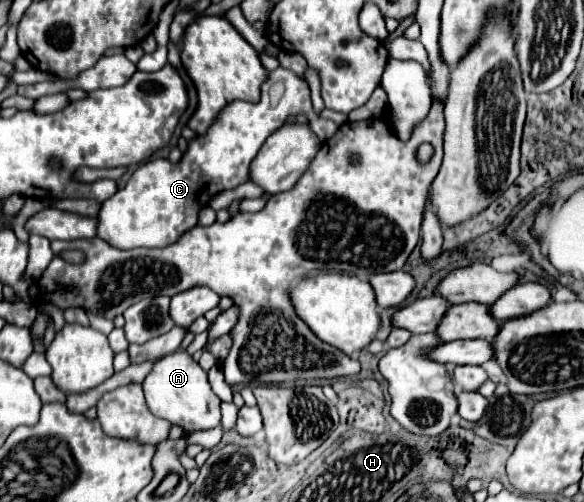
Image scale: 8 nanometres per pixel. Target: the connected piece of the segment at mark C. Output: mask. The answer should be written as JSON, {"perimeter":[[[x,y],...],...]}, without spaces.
{"perimeter":[[[280,67],[280,69],[272,71],[268,81],[264,83],[260,103],[254,105],[254,103],[246,103],[246,101],[234,101],[234,103],[226,105],[222,109],[222,113],[218,115],[218,119],[214,121],[212,129],[204,137],[196,137],[194,141],[190,141],[188,151],[178,165],[172,165],[168,159],[150,159],[148,163],[140,165],[128,179],[126,187],[102,203],[100,213],[98,213],[98,237],[118,249],[132,249],[132,247],[162,249],[162,247],[172,245],[174,241],[178,241],[180,235],[184,235],[188,229],[196,227],[198,211],[208,205],[208,199],[212,195],[216,195],[222,189],[232,189],[232,187],[248,181],[250,161],[256,157],[256,153],[260,151],[266,137],[270,133],[274,133],[276,129],[280,129],[282,121],[286,121],[286,117],[296,115],[296,113],[308,115],[312,131],[322,142],[330,139],[338,130],[335,122],[321,118],[312,111],[308,85],[302,79],[298,79],[292,71]]]}

